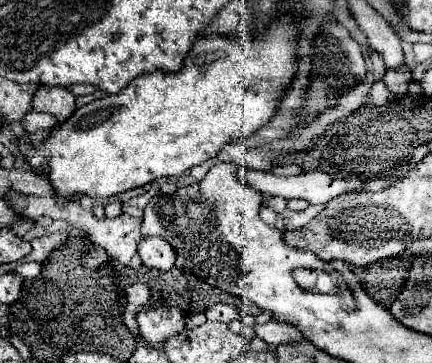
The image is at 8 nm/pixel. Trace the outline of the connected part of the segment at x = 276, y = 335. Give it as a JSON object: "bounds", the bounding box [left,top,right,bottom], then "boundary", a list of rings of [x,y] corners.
{"bounds":[255,318,309,346],"boundary":[[[273,318],[265,324],[255,324],[255,332],[261,340],[273,346],[279,346],[285,342],[309,342],[307,338],[303,338],[303,334],[299,334],[299,330],[295,330],[295,326],[275,322]]]}

